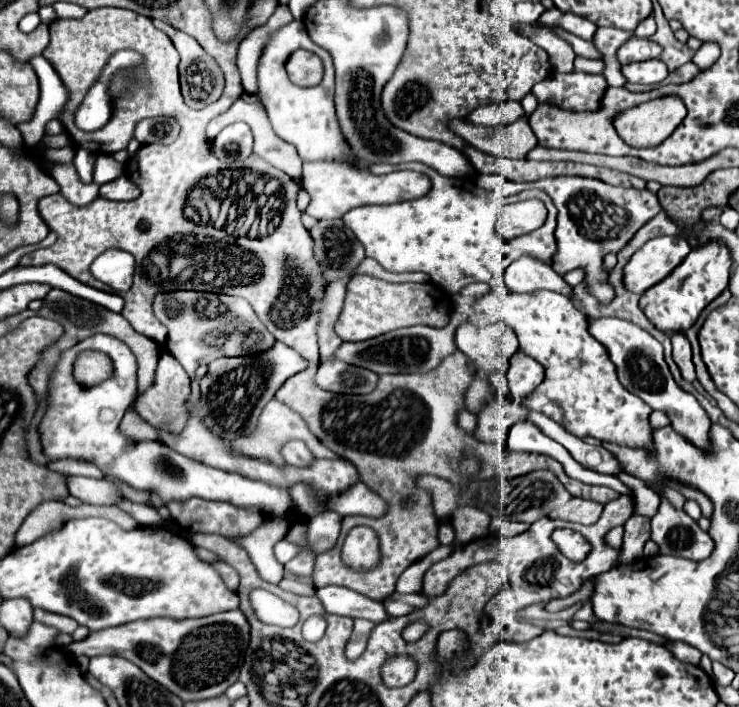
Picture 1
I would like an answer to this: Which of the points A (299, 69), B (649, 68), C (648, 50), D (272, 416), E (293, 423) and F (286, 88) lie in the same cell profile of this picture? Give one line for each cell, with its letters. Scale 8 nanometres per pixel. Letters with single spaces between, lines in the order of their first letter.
A
B
C
D E
F

